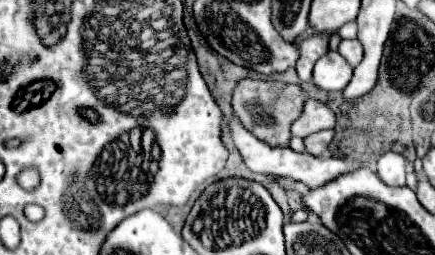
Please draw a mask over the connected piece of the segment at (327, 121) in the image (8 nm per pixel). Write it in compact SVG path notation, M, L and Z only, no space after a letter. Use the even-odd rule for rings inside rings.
M307 99L299 119L291 125L291 133L295 137L303 139L315 131L333 129L333 127L335 127L335 113L327 105L323 105L321 101Z

